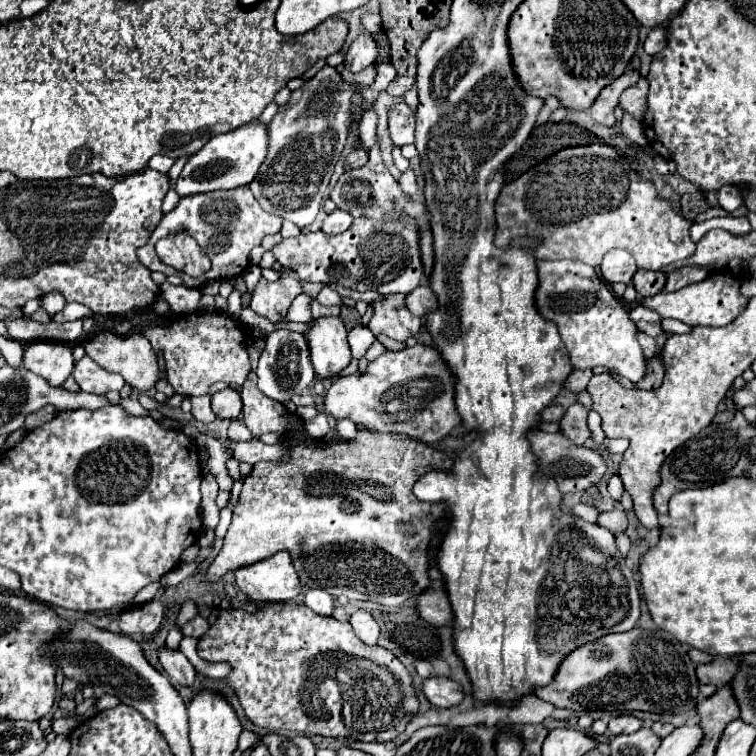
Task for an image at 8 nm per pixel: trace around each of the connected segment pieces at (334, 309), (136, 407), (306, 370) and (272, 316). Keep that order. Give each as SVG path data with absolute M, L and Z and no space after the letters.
M312 301L312 315L316 317L330 317L339 316L341 312L341 305L324 306L318 305L318 301Z
M130 397L120 399L118 405L120 405L122 409L126 409L126 413L130 413L130 415L146 415L146 413L148 413L136 399L130 399Z
M278 327L274 333L270 333L268 339L266 339L266 349L260 357L256 375L258 375L258 389L266 397L270 397L278 403L286 403L294 395L304 391L316 377L316 373L312 369L312 363L310 363L308 345L306 345L304 335L296 333L296 331L290 331L290 329L284 329L284 327Z
M282 275L278 281L266 281L262 277L252 291L250 307L260 317L282 323L298 293L302 293L302 283L300 279L292 279L292 275Z

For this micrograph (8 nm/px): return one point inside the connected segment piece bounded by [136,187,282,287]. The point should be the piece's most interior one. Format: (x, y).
(227, 224)

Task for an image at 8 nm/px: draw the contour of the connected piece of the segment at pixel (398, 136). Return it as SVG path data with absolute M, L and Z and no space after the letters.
M396 103L388 111L388 131L394 147L414 143L414 113L408 103Z

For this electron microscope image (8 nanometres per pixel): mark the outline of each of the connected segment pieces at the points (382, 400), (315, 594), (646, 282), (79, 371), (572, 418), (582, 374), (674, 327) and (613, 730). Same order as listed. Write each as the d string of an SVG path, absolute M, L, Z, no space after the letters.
M420 343L404 347L402 351L384 351L376 361L368 363L364 373L336 379L324 397L324 405L334 419L348 417L336 421L338 435L348 441L356 435L354 423L364 423L384 433L406 433L426 445L434 445L460 423L454 407L454 383L450 373L446 373L440 353Z
M310 589L304 595L304 605L310 607L318 615L332 615L332 611L334 611L334 597L330 597L324 589Z
M638 269L632 285L636 287L640 297L652 297L656 293L660 293L666 285L666 275L662 271L646 271L646 269Z
M82 357L74 365L72 377L76 379L76 383L80 385L82 391L96 393L96 395L106 395L108 391L120 391L126 385L120 375L104 371L90 357Z
M574 403L568 407L564 419L560 421L562 425L562 435L566 435L572 443L584 445L590 439L590 429L588 429L588 413L590 409L584 407L582 403Z
M574 369L574 371L570 373L570 377L566 379L566 387L572 389L572 391L576 391L576 393L580 393L580 391L586 389L586 385L588 385L588 381L590 381L592 375L594 375L592 371L576 371L576 369Z
M662 319L662 327L668 329L668 333L672 335L686 335L686 333L692 333L692 327L682 323L682 321L676 321L676 319Z
M618 715L612 717L608 723L608 735L616 737L616 735L624 735L624 733L634 733L642 727L642 721L636 719L634 715Z

